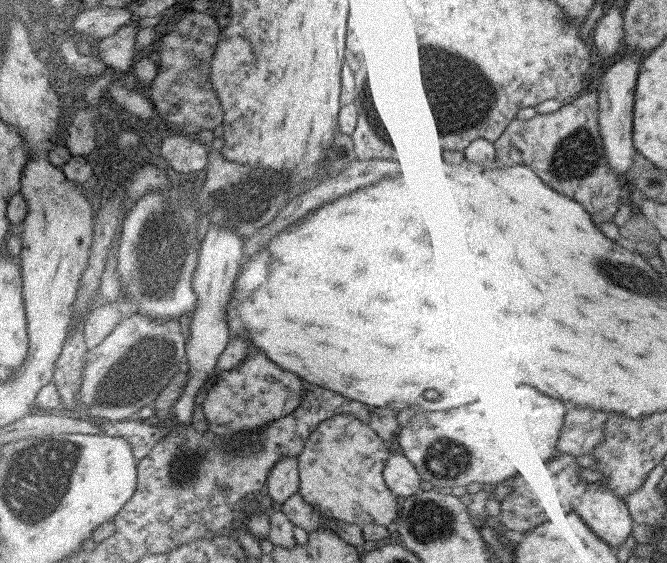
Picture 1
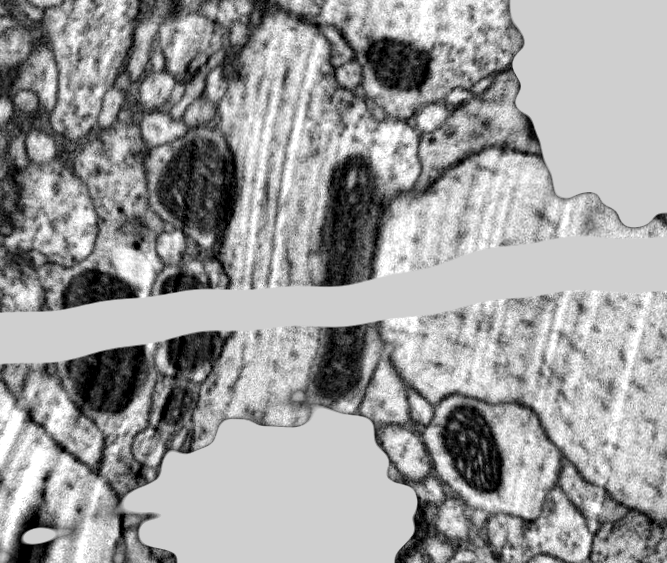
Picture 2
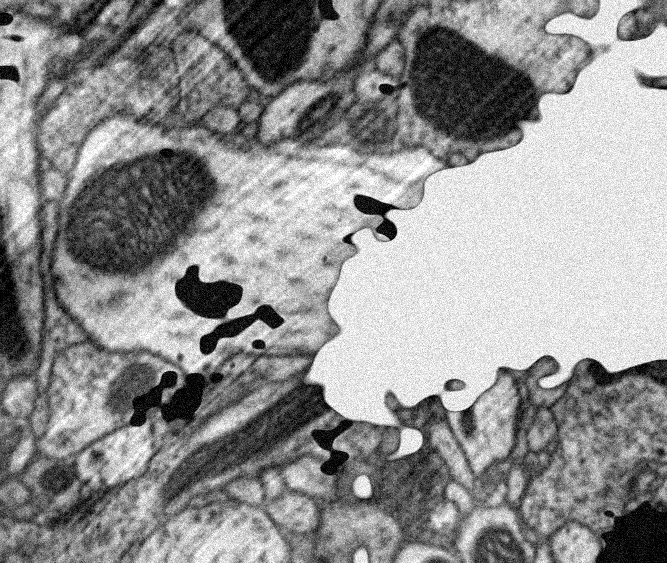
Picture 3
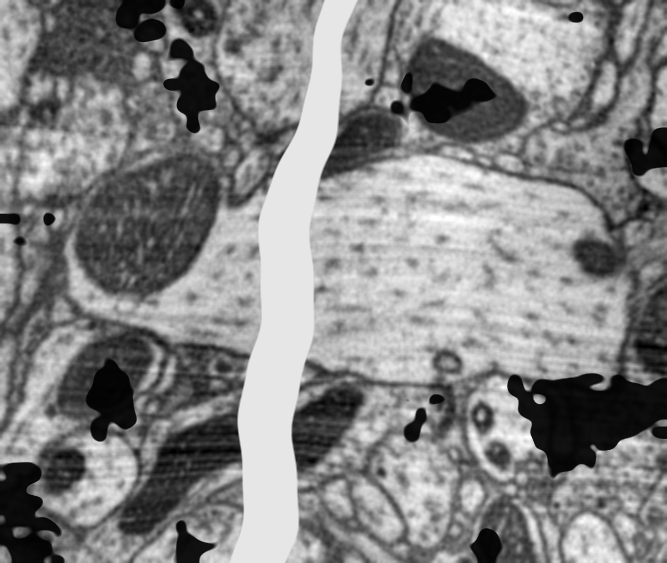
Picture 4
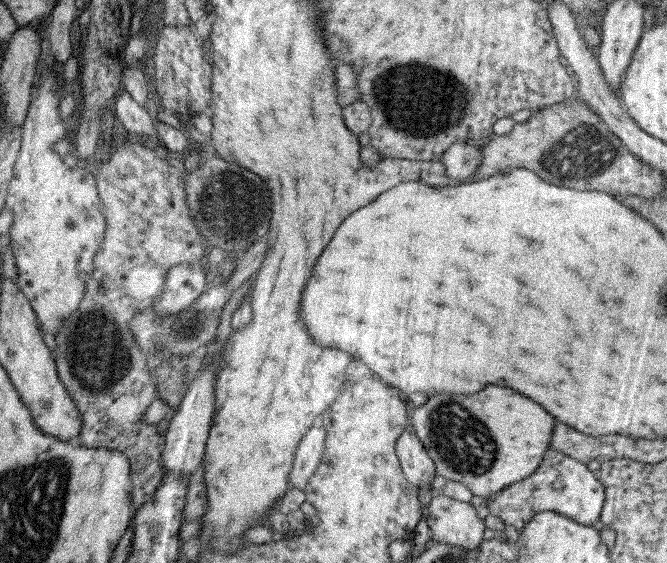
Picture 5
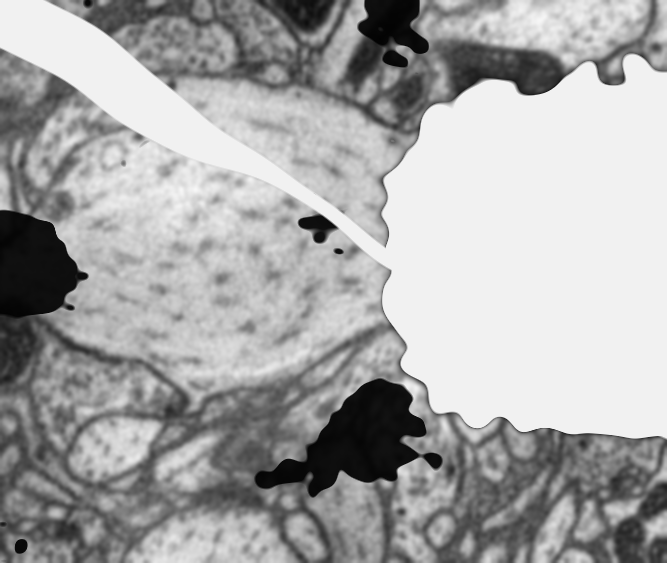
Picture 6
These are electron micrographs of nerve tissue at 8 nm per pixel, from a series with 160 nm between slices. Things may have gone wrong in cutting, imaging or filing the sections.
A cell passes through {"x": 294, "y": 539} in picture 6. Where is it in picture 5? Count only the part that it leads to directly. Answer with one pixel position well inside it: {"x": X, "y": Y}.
{"x": 311, "y": 454}

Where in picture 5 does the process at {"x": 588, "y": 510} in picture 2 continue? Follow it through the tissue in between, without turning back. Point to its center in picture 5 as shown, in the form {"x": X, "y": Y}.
{"x": 587, "y": 449}

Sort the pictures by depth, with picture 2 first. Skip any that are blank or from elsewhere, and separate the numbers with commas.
2, 5, 1, 4, 3, 6

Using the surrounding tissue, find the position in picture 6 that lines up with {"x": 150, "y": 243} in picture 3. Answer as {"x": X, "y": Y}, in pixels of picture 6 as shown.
{"x": 146, "y": 259}

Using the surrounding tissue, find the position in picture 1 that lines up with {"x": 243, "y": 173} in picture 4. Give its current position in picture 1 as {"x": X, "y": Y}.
{"x": 238, "y": 193}

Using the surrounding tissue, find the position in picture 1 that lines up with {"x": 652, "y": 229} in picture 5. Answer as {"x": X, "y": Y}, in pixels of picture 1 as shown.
{"x": 624, "y": 234}

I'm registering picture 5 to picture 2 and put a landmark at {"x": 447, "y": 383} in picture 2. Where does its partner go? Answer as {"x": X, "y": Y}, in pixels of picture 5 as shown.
{"x": 442, "y": 366}

